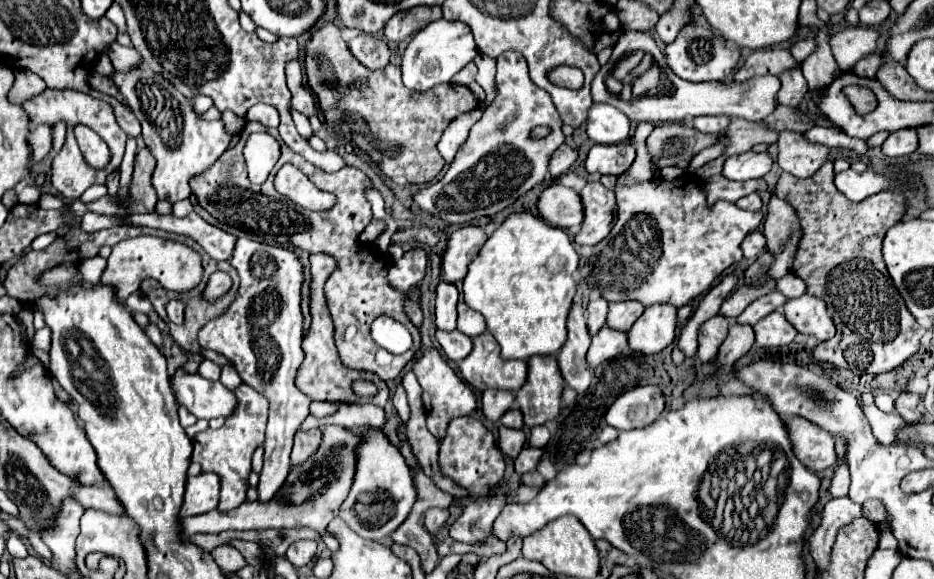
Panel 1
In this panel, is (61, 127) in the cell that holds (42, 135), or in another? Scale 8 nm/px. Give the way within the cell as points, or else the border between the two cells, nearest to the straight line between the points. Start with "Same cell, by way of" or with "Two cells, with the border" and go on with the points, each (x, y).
Two cells, with the border (54, 125), (52, 150), (58, 153)

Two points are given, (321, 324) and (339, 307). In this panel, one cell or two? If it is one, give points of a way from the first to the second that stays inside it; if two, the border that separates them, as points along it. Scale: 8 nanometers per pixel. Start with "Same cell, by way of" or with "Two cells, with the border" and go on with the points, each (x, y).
Two cells, with the border (327, 254), (334, 256), (337, 260), (336, 269), (332, 272), (329, 280), (326, 280), (323, 289), (333, 322), (333, 337), (342, 364), (353, 369)

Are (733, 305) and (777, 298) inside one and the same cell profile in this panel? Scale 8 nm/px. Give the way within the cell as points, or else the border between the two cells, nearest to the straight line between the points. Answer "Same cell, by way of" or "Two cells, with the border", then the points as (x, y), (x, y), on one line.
Two cells, with the border (734, 322), (754, 300), (758, 300), (758, 298), (777, 289)

